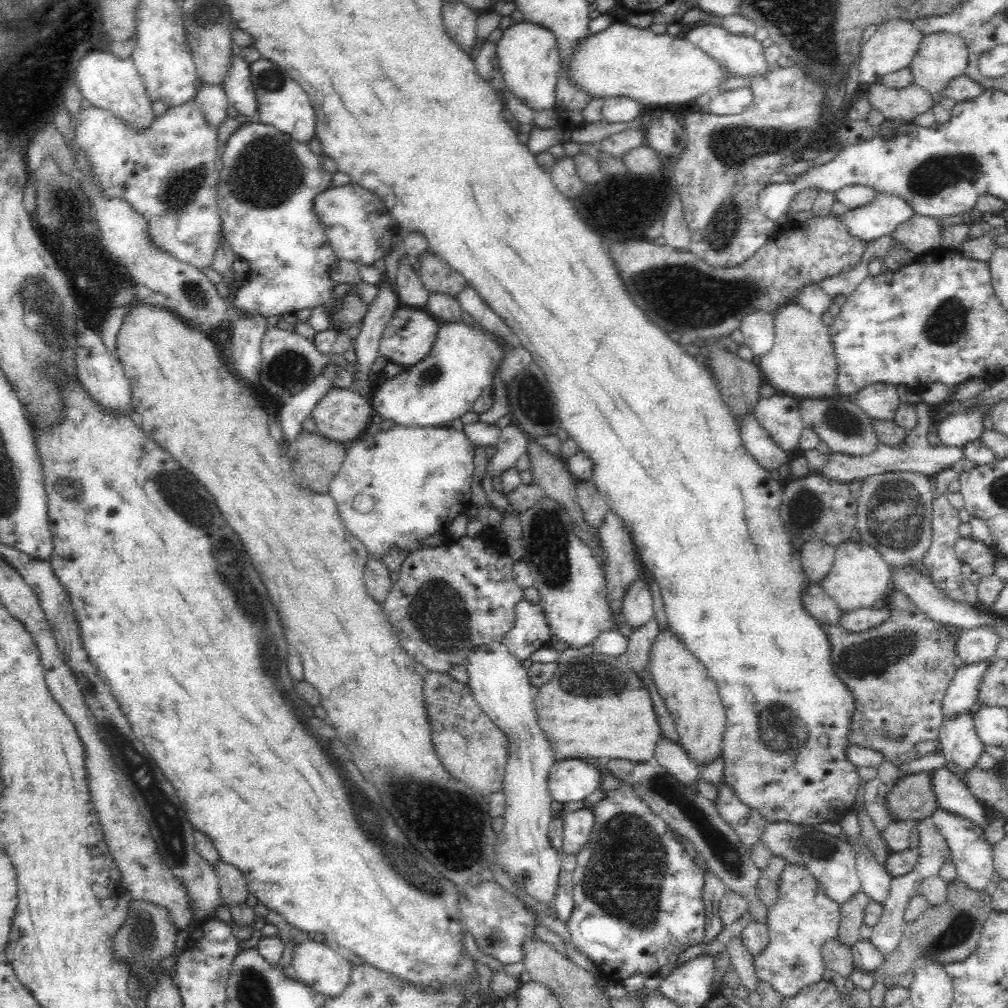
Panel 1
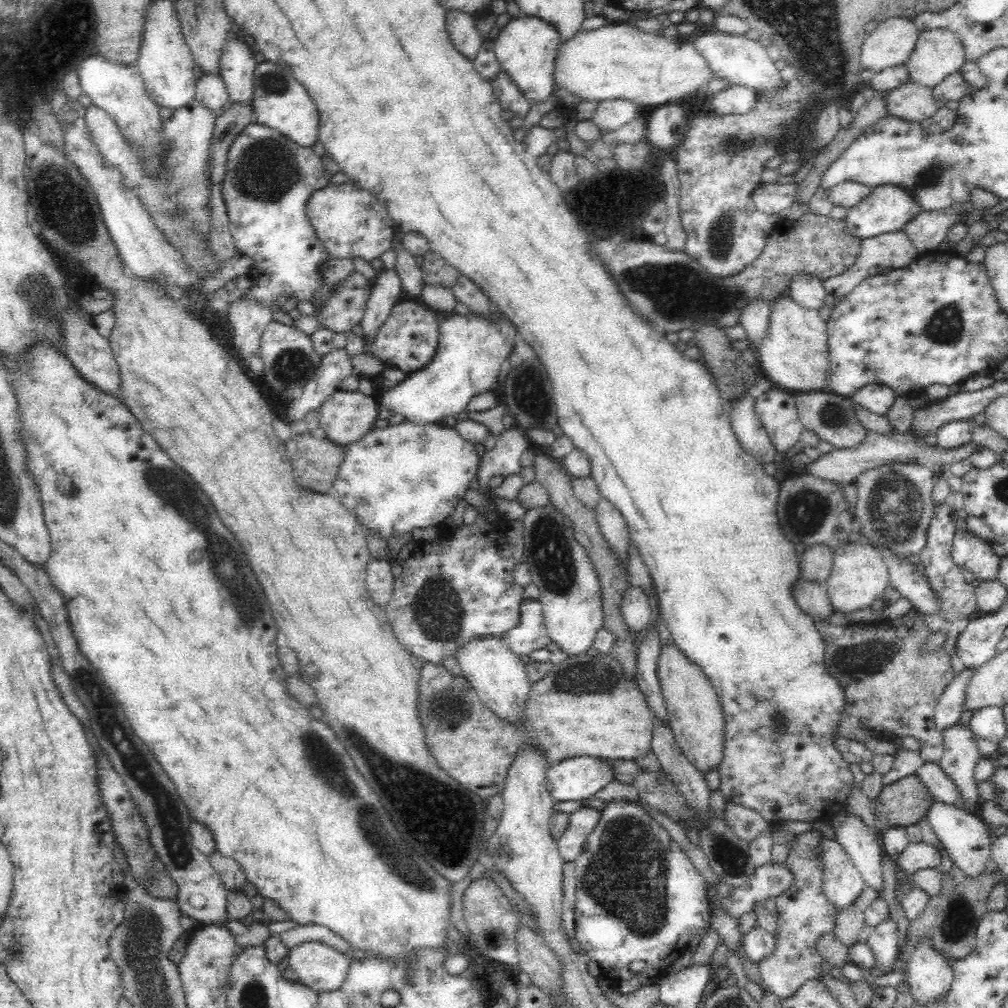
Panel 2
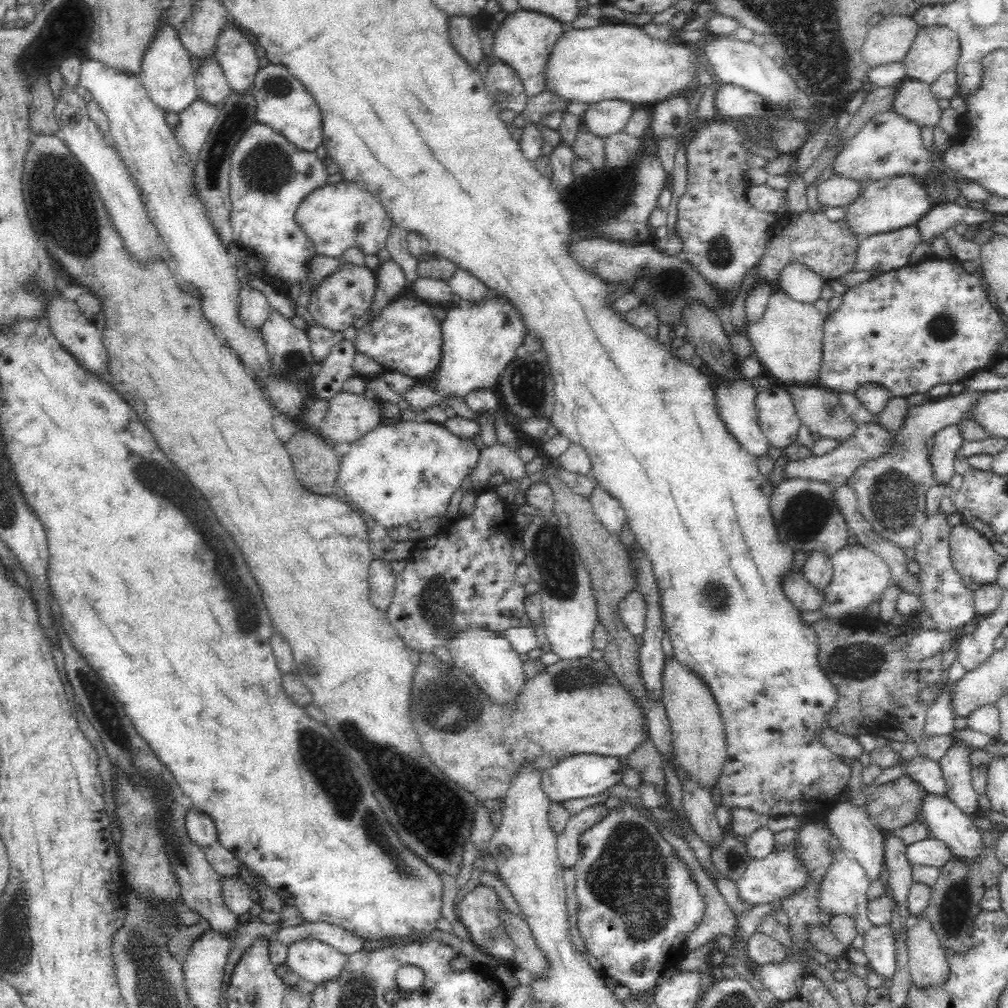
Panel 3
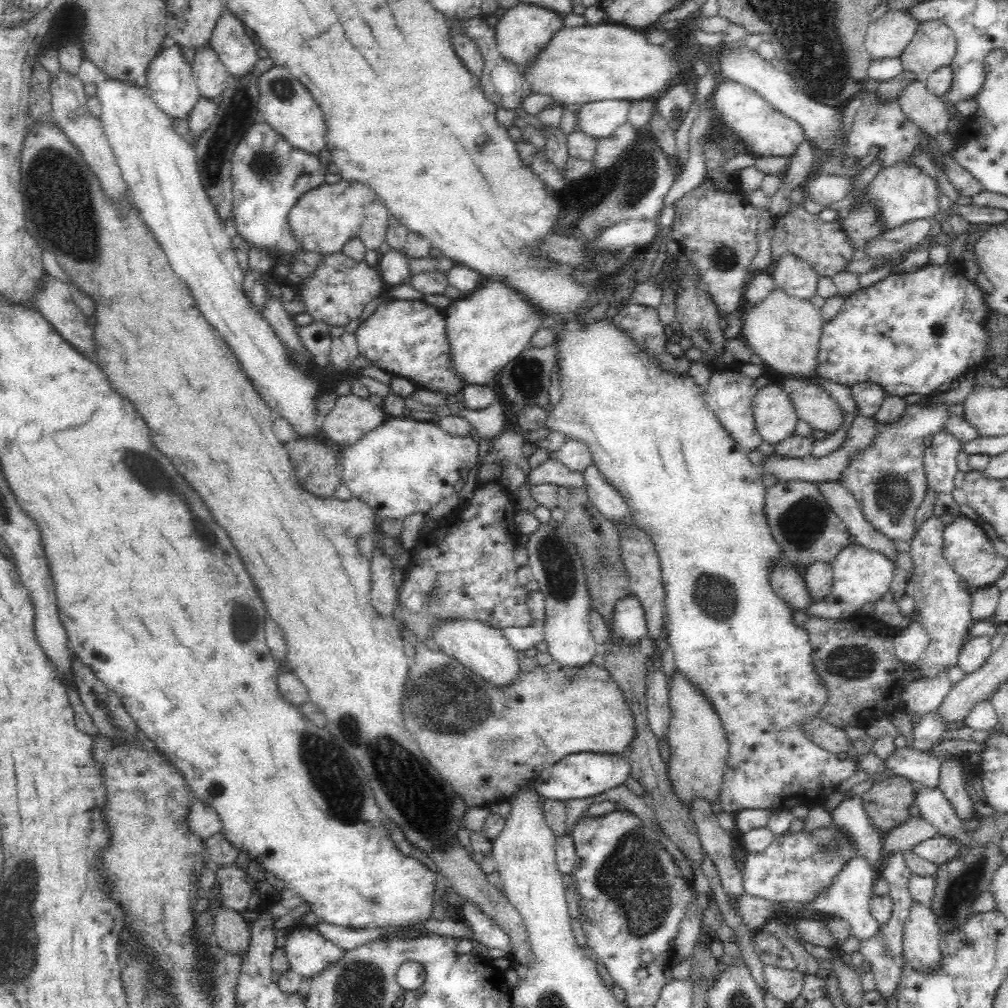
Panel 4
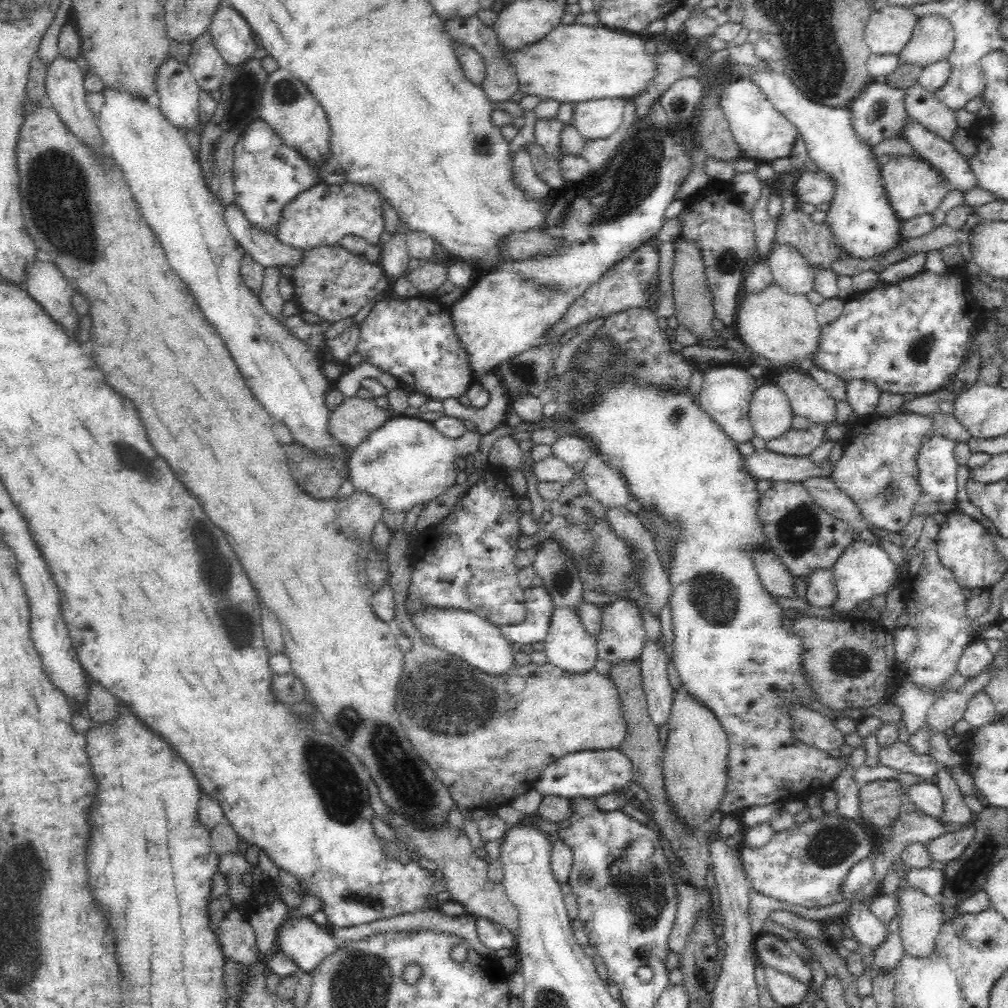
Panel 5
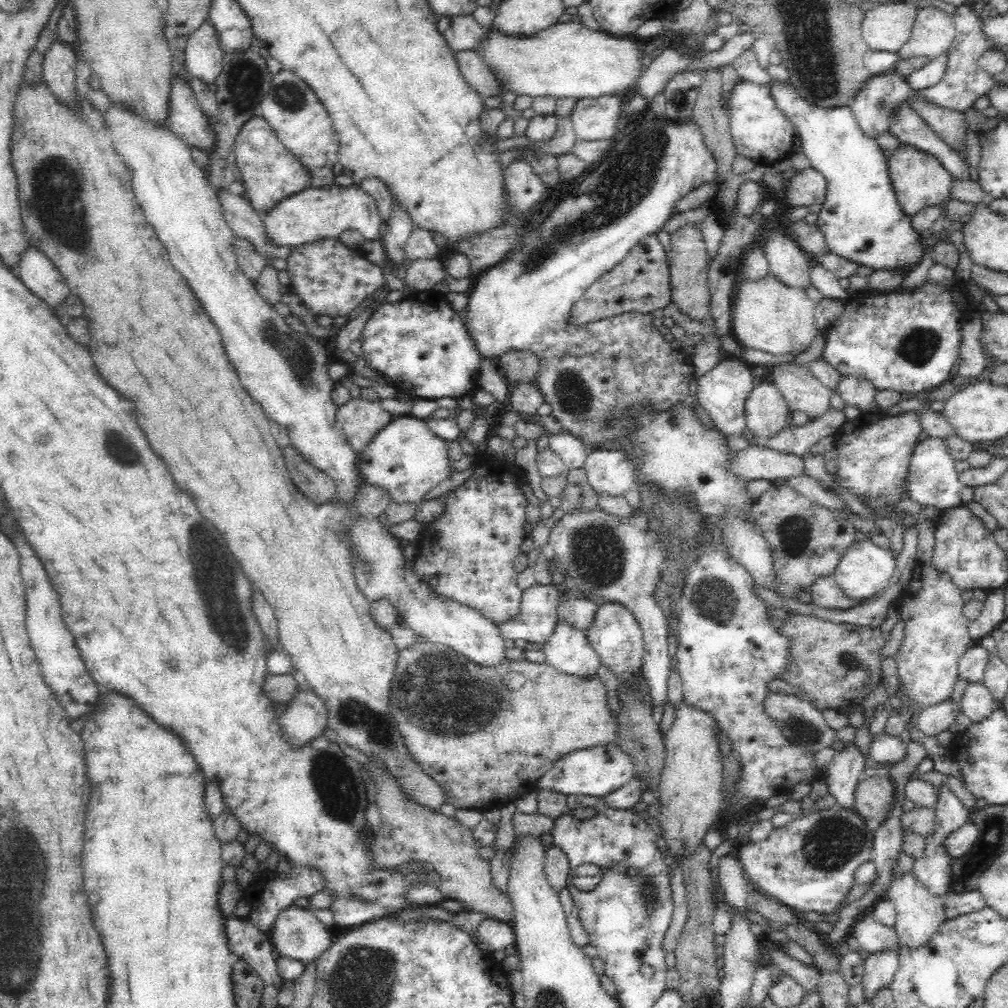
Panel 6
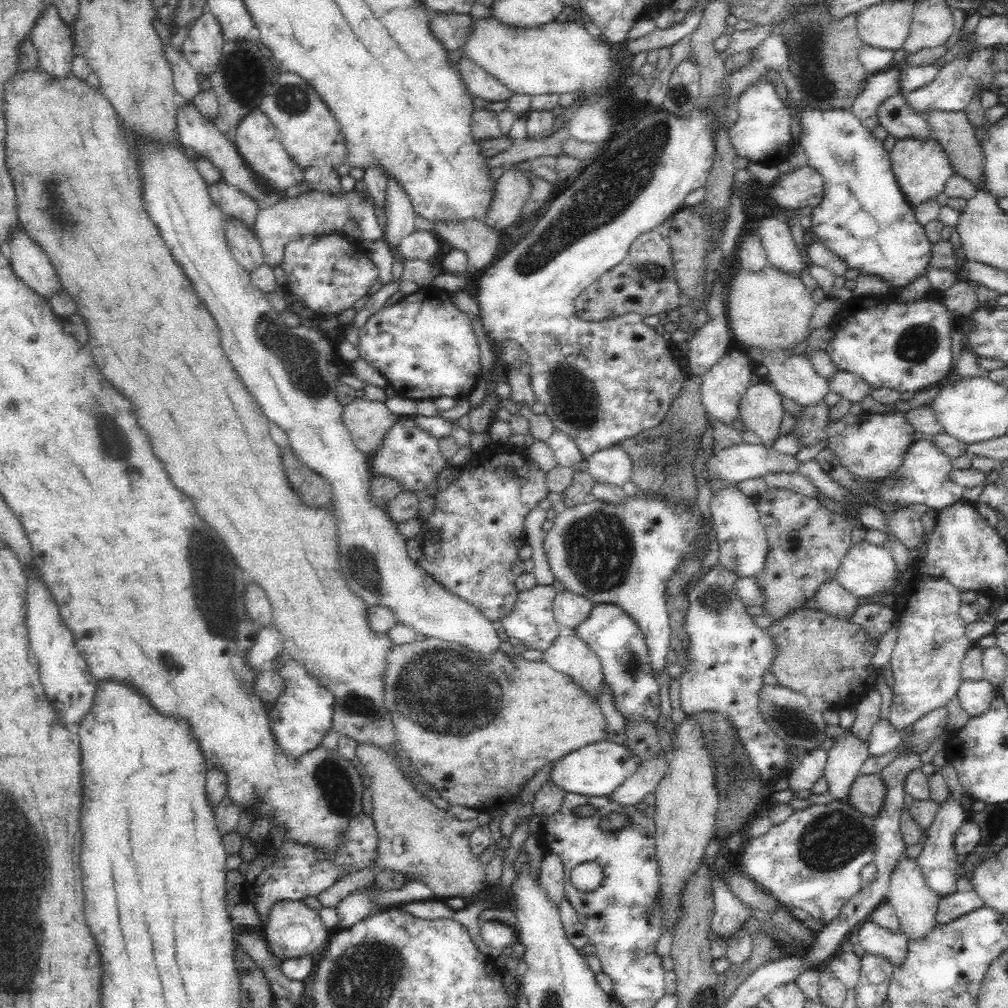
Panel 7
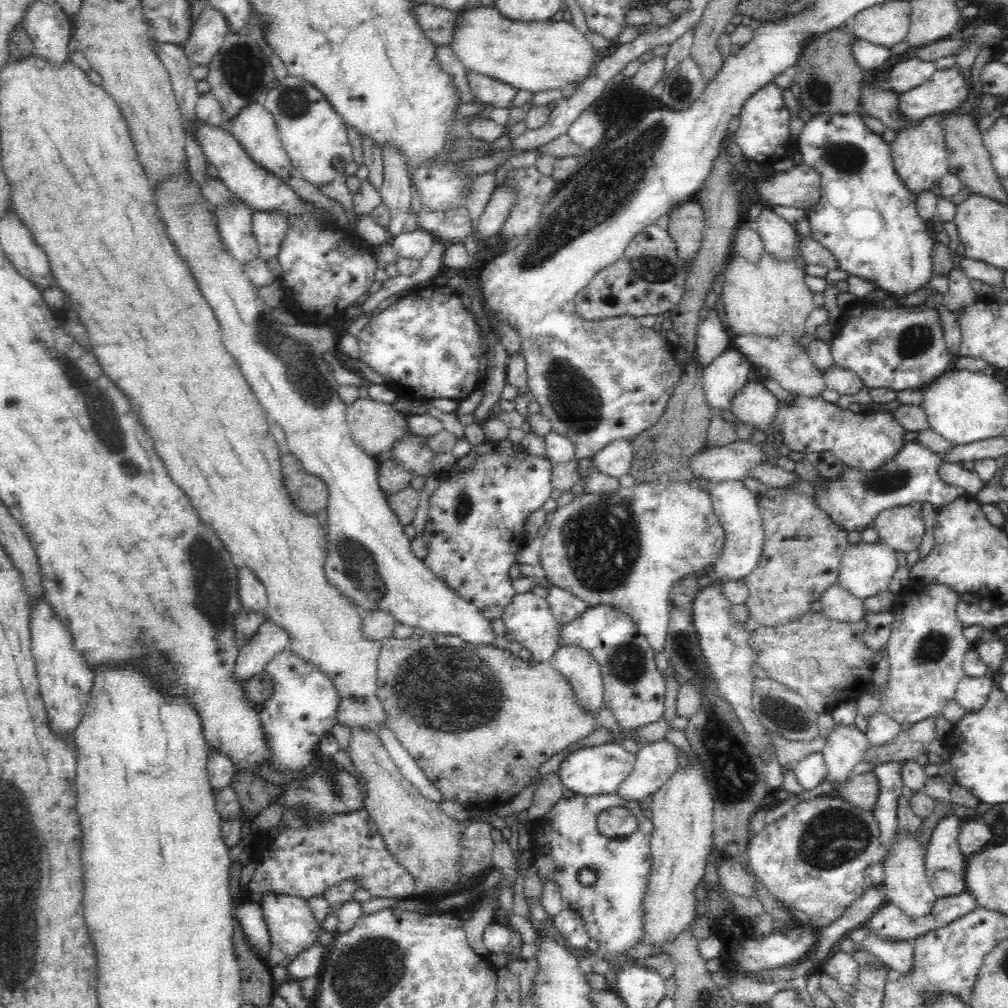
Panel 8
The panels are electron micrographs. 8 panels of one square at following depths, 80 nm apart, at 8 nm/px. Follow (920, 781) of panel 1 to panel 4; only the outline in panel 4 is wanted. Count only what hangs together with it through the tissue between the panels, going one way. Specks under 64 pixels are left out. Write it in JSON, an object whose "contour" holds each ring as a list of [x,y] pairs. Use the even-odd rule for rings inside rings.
{"contour":[[[900,775],[872,783],[870,790],[861,796],[870,822],[886,833],[912,817],[909,809],[915,802],[918,786]]]}

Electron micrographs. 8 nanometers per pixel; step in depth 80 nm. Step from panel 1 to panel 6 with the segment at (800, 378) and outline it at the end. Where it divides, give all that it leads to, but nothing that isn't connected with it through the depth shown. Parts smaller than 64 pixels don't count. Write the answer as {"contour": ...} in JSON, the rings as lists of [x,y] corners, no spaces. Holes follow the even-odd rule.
{"contour":[[[772,273],[759,281],[740,278],[735,286],[734,298],[731,332],[742,342],[742,346],[763,350],[774,356],[796,355],[807,350],[812,340],[823,333],[816,328],[816,303],[808,298],[806,291],[780,283],[780,279]]]}

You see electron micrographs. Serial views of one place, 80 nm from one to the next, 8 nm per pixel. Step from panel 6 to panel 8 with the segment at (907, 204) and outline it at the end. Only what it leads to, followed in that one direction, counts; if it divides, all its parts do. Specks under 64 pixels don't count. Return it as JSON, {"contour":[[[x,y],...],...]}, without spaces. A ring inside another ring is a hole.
{"contour":[[[964,103],[954,111],[924,117],[917,123],[896,133],[895,140],[890,144],[893,164],[900,180],[904,181],[904,185],[916,195],[916,198],[920,193],[932,191],[934,186],[939,186],[940,179],[950,171],[946,143],[944,143],[945,134],[942,125],[940,125],[940,118],[951,113],[969,114],[969,106],[970,103]]]}

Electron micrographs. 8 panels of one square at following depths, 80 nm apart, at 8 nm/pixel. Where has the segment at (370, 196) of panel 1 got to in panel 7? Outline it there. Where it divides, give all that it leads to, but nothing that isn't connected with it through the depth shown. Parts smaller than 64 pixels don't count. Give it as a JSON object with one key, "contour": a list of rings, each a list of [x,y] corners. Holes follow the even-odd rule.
{"contour":[[[313,189],[296,195],[281,198],[269,208],[259,210],[255,220],[255,235],[263,250],[264,263],[268,266],[280,266],[284,249],[288,243],[300,237],[320,236],[341,233],[349,220],[358,224],[364,240],[380,240],[384,232],[376,221],[376,209],[373,201],[354,189],[342,192],[320,192]]]}

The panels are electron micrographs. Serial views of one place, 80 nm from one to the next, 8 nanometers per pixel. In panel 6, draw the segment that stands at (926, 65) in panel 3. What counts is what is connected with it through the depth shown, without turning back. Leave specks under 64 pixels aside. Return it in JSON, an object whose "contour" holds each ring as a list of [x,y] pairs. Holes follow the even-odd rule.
{"contour":[[[928,5],[918,8],[912,34],[897,55],[899,59],[936,58],[948,52],[955,34],[954,22],[946,11]]]}

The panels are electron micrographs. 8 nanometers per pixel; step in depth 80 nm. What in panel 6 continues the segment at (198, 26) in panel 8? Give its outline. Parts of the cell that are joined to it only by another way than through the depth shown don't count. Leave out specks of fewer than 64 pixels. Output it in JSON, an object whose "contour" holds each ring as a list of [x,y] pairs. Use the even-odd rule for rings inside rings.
{"contour":[[[209,20],[187,36],[184,65],[192,78],[200,79],[207,85],[215,84],[224,66],[224,55],[218,33]]]}

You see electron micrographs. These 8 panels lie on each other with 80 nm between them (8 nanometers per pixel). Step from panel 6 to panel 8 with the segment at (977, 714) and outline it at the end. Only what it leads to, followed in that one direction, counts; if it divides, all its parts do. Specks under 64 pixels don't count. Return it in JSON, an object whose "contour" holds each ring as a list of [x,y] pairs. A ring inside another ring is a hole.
{"contour":[[[988,675],[964,677],[958,684],[955,692],[955,701],[963,706],[967,712],[979,711],[987,701],[987,696],[997,681]]]}

